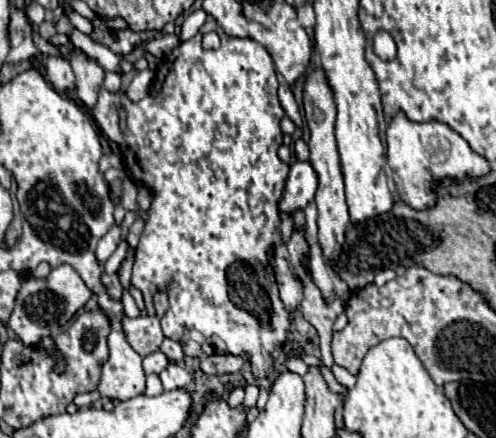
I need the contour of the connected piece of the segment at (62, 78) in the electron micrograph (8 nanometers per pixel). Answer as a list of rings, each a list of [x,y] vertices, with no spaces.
[[[39,56],[39,58],[45,68],[45,78],[53,84],[55,90],[75,88],[75,76],[73,76],[71,64],[65,58],[59,58],[59,56]]]

